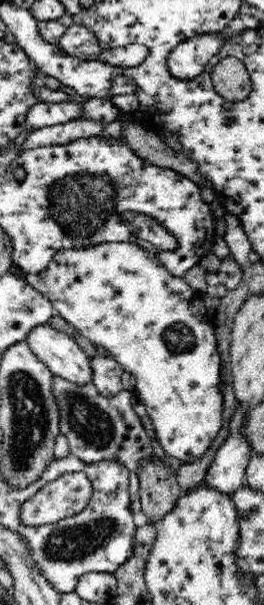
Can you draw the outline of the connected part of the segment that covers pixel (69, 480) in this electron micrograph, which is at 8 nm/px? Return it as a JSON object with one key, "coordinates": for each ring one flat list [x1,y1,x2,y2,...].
{"coordinates":[[67,472,55,481,45,484,38,489,31,500,26,500,21,508,21,521,27,526,41,526,61,521,81,513,89,504,92,497,92,483,83,472]]}

